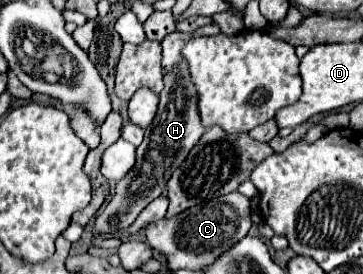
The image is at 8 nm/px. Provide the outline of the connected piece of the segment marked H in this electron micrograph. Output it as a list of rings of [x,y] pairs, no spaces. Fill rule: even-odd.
[[[211,23],[195,33],[171,33],[163,39],[163,79],[165,87],[161,91],[159,111],[151,125],[145,129],[145,141],[137,147],[137,161],[131,171],[115,185],[115,193],[107,203],[105,211],[95,219],[93,235],[101,233],[119,233],[133,225],[137,215],[157,197],[163,195],[171,173],[183,163],[183,159],[193,149],[195,141],[201,139],[205,127],[201,125],[201,117],[197,117],[197,91],[193,91],[193,81],[189,81],[189,73],[185,69],[185,61],[181,61],[181,45],[195,35],[217,35],[221,33],[219,25]]]

